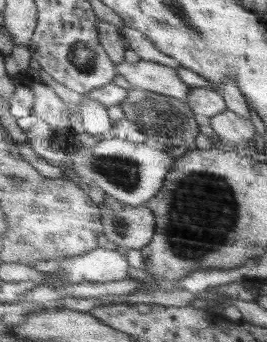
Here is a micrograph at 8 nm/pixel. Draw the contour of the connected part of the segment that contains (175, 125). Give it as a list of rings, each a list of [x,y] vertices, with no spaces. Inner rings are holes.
[[[139,88],[127,89],[127,97],[119,103],[127,120],[139,124],[141,130],[147,134],[151,145],[165,145],[169,147],[190,145],[195,143],[199,135],[199,126],[195,121],[194,112],[186,102],[166,95]]]

